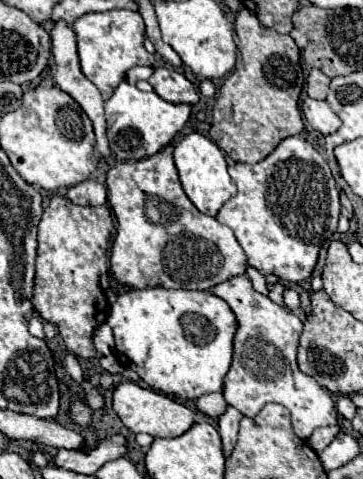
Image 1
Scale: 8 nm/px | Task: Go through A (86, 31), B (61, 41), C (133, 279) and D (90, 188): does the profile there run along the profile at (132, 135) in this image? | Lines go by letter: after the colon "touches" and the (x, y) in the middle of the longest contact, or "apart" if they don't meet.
A: touches (114, 90)
B: touches (105, 130)
C: touches (144, 157)
D: apart

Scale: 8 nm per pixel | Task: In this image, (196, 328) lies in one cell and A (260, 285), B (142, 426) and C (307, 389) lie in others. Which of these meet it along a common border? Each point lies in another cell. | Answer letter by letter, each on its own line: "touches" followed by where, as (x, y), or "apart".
A: apart
B: touches (163, 393)
C: touches (234, 333)

